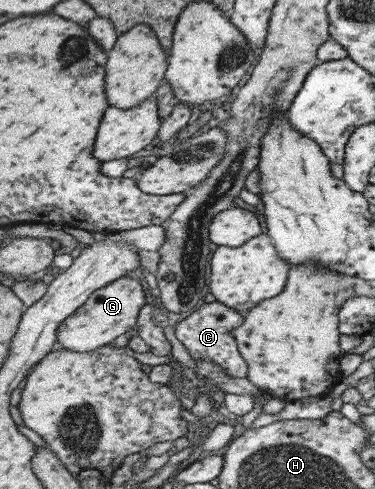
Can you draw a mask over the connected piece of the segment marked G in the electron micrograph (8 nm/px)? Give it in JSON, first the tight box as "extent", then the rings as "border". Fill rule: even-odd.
{"extent":[56,275,145,353],"border":[[[126,275],[116,278],[94,290],[73,314],[61,322],[56,332],[57,347],[82,353],[107,345],[135,326],[140,308],[144,304],[145,295],[137,279]]]}

